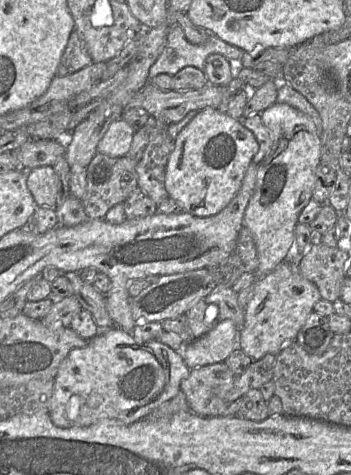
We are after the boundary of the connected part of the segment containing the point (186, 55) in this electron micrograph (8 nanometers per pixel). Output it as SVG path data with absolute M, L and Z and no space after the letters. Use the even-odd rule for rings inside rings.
M180 26L171 28L166 45L158 59L149 69L149 79L159 74L175 75L186 66L197 67L203 71L206 59L211 54L220 54L229 60L239 60L244 51L211 35L203 44L192 44Z

